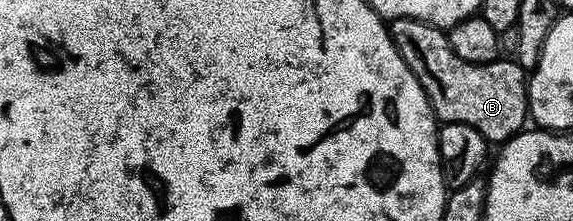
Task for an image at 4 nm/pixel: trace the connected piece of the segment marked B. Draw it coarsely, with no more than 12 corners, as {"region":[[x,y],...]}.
{"region":[[390,19],[440,123],[491,144],[528,125],[528,71],[469,64],[438,26]]}

